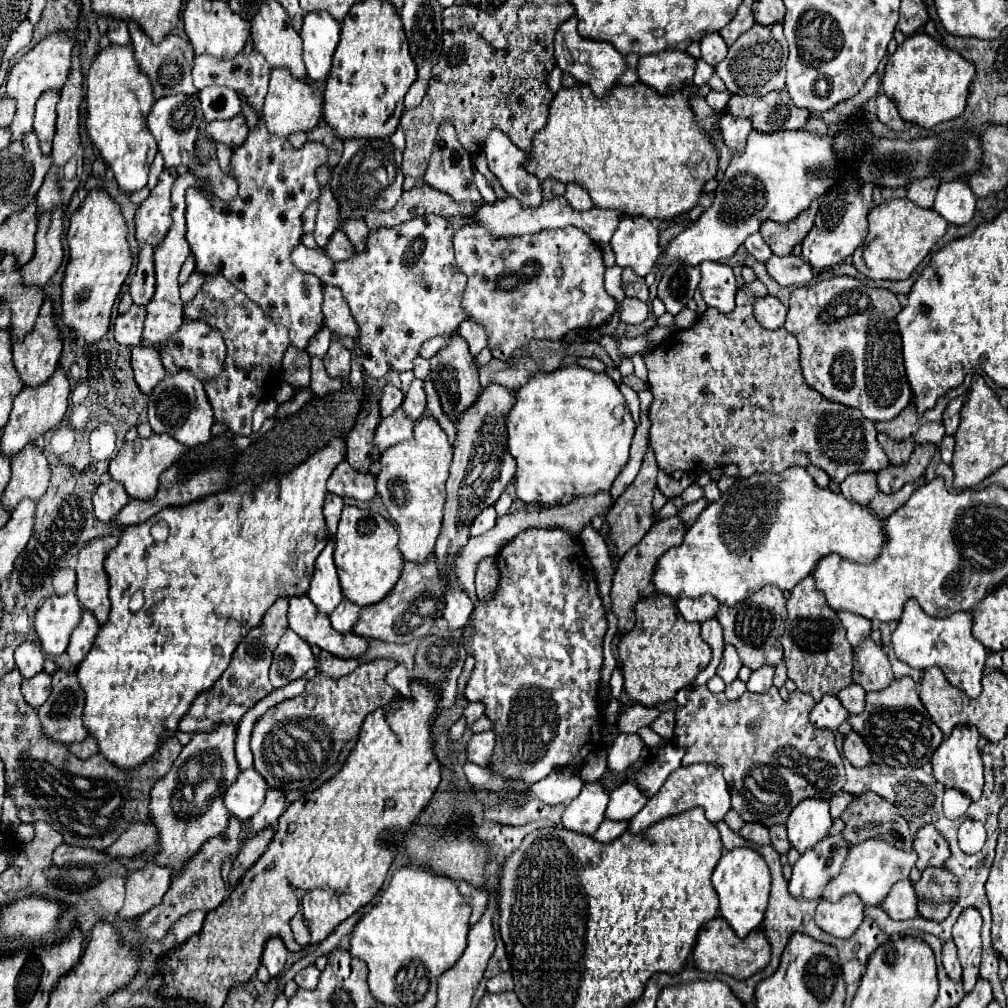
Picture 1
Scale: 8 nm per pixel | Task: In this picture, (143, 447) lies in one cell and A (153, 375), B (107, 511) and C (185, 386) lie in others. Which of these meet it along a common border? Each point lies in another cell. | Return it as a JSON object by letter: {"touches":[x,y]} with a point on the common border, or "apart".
{"A":"apart","B":{"touches":[120,483]},"C":{"touches":[173,438]}}

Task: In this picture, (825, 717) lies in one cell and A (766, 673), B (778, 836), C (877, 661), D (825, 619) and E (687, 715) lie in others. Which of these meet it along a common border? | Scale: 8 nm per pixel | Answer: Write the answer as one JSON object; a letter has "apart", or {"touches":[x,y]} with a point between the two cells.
{"A":"apart","B":"apart","C":"apart","D":{"touches":[825,695]},"E":{"touches":[814,724]}}

